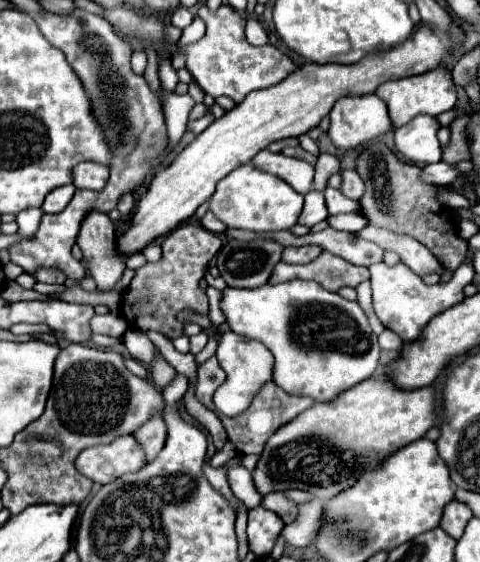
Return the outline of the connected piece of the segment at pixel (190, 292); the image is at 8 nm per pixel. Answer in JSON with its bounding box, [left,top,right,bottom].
[123,223,221,339]

